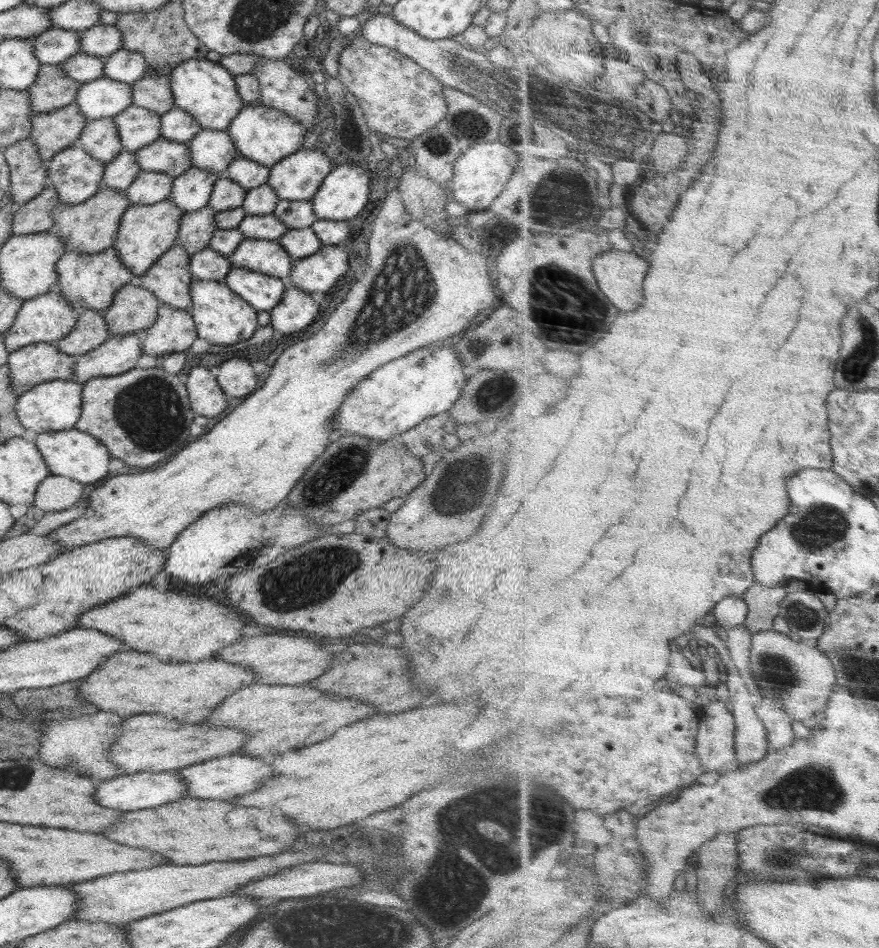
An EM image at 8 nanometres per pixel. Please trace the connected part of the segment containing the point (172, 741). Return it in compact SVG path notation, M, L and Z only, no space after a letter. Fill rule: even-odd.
M140 714L124 720L120 736L116 736L108 757L124 771L124 774L137 772L178 771L192 764L220 756L232 755L246 744L250 738L247 732L238 728L227 728L206 723L180 723L166 715Z

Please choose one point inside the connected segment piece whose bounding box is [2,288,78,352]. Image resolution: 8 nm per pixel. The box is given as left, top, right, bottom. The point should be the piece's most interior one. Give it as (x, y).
(47, 318)

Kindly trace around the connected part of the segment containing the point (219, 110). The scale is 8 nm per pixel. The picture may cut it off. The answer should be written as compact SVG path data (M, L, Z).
M207 58L188 59L173 67L169 78L175 107L188 113L204 130L227 130L230 122L245 107L236 90L234 76L219 62Z

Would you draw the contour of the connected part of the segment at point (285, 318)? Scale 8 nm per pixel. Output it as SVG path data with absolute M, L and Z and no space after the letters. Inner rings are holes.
M287 283L282 300L269 312L269 325L280 334L290 334L311 324L318 314L318 306L308 292Z

